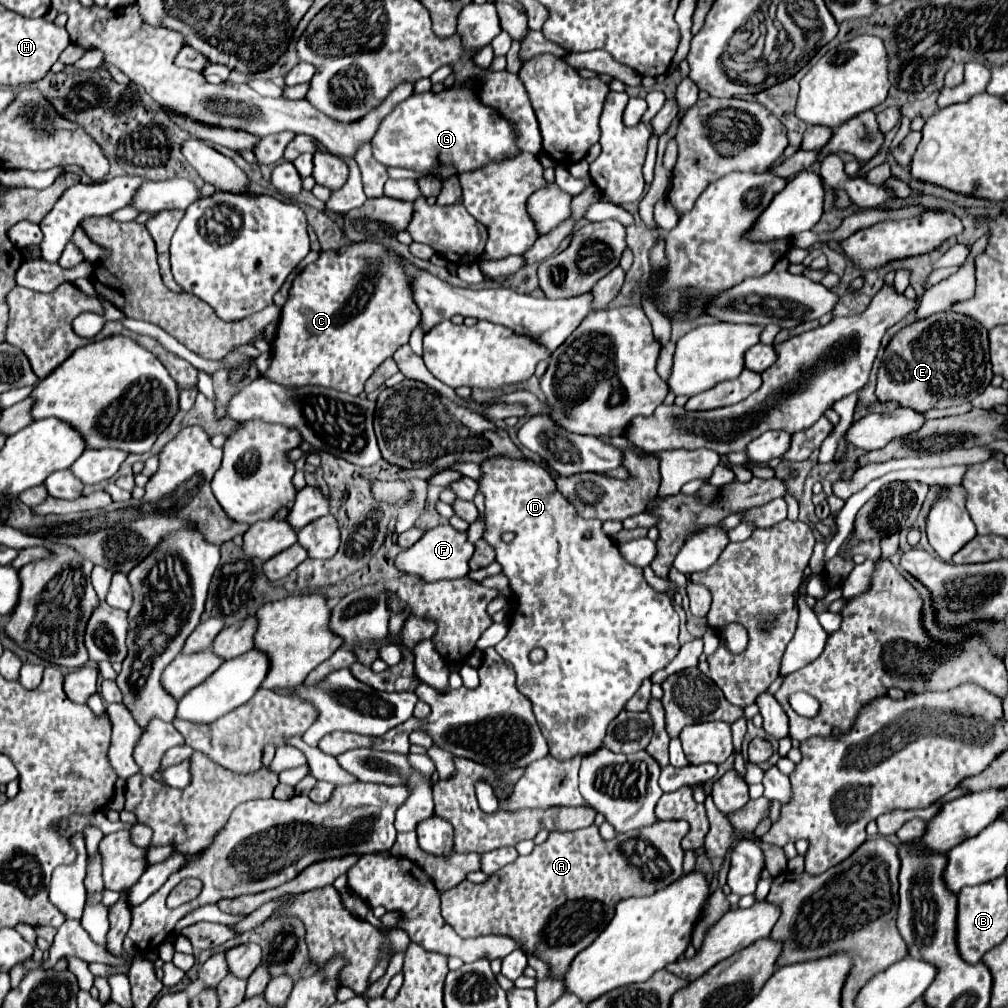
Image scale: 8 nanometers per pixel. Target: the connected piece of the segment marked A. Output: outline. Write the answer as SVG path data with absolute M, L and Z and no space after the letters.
M658 820L650 826L622 832L612 840L604 840L598 826L586 826L574 832L550 832L548 840L532 850L528 856L518 856L512 864L506 864L498 872L490 874L486 882L472 884L468 880L446 890L442 894L442 916L462 938L478 936L508 936L516 940L528 956L544 960L554 978L564 976L570 960L592 944L592 940L610 924L614 906L632 896L650 896L682 874L684 852L680 840L688 834L690 824L686 820Z

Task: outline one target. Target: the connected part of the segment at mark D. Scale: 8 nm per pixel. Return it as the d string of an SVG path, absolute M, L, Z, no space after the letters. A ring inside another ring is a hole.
M496 458L496 460L486 460L486 464L480 466L482 468L482 478L478 480L480 484L480 492L484 492L486 498L486 510L484 510L484 522L486 522L486 530L484 530L484 540L496 550L496 560L502 564L502 572L508 576L510 580L510 590L514 592L516 600L514 602L514 612L510 616L510 632L506 634L506 638L496 646L498 654L508 660L514 670L516 670L516 684L518 688L532 700L532 708L534 708L534 716L538 720L538 726L548 742L550 754L566 760L574 754L590 754L596 748L602 746L602 740L606 736L606 726L610 724L610 720L614 720L614 716L618 716L618 712L624 710L624 704L630 700L630 696L636 694L636 690L640 688L644 678L650 678L656 670L664 668L670 664L670 660L678 654L680 644L678 644L678 632L680 632L680 616L674 610L672 598L666 592L656 592L652 586L648 586L648 582L642 576L642 568L628 564L626 560L622 560L616 542L612 542L604 532L602 532L602 522L600 520L584 520L582 516L576 514L574 506L556 490L554 480L548 476L548 472L544 468L540 468L536 462L530 460L506 460L506 458ZM504 532L514 532L516 538L514 542L506 544L502 540ZM534 648L544 648L546 650L546 658L538 664L530 662L528 654Z

